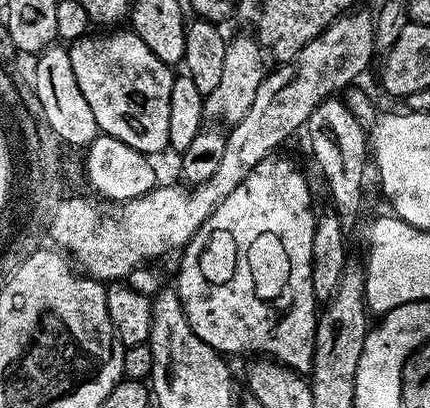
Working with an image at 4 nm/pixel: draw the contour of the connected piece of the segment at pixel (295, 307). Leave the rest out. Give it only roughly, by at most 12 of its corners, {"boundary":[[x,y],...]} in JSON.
{"boundary":[[269,157],[182,248],[221,355],[312,369],[316,215]]}

